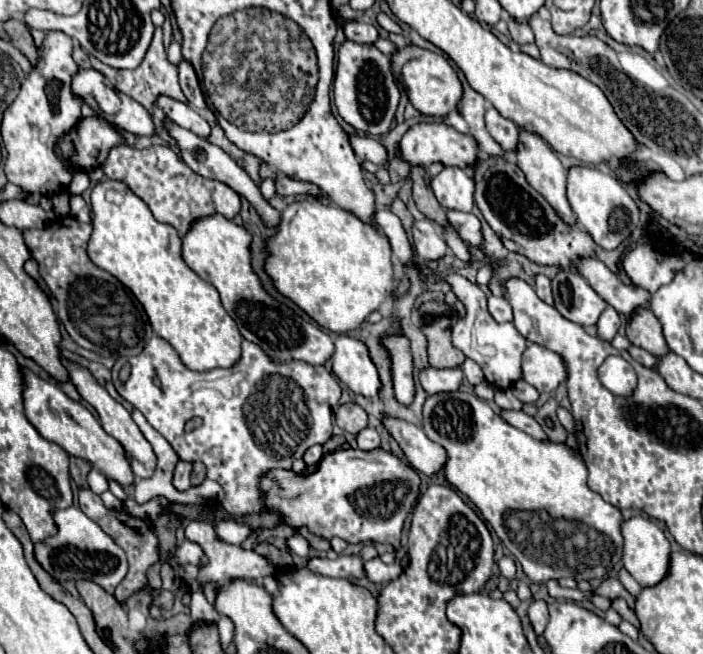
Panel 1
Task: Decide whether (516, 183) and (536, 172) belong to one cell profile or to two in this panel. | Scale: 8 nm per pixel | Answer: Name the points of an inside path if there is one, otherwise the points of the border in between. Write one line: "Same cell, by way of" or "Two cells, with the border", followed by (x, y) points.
Two cells, with the border (513, 160), (526, 176), (526, 181), (550, 203), (556, 210), (556, 213), (566, 223), (570, 225), (577, 224)

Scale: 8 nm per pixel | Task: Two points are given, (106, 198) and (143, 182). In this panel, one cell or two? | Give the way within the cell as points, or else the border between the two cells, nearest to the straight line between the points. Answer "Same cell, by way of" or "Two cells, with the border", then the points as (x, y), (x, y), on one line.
Two cells, with the border (105, 179), (126, 183), (150, 207), (152, 215), (158, 221), (168, 223), (181, 236)

